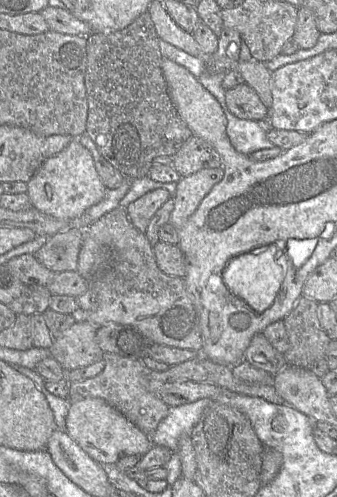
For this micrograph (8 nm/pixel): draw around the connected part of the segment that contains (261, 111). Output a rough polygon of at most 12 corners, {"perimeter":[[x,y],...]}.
{"perimeter":[[247,83],[226,90],[240,119],[268,119],[270,108]]}

